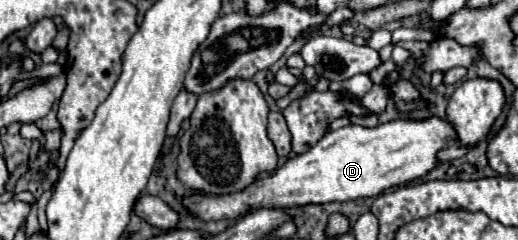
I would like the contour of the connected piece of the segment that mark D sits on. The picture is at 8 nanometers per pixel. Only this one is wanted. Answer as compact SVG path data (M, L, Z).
M438 116L424 120L398 118L374 128L346 126L328 132L314 148L290 158L272 174L258 176L258 180L242 192L228 196L192 196L186 198L184 204L202 220L220 220L240 216L250 206L284 208L378 196L394 186L404 186L424 178L428 172L438 168L438 152L450 142L456 142L456 128L452 122Z

